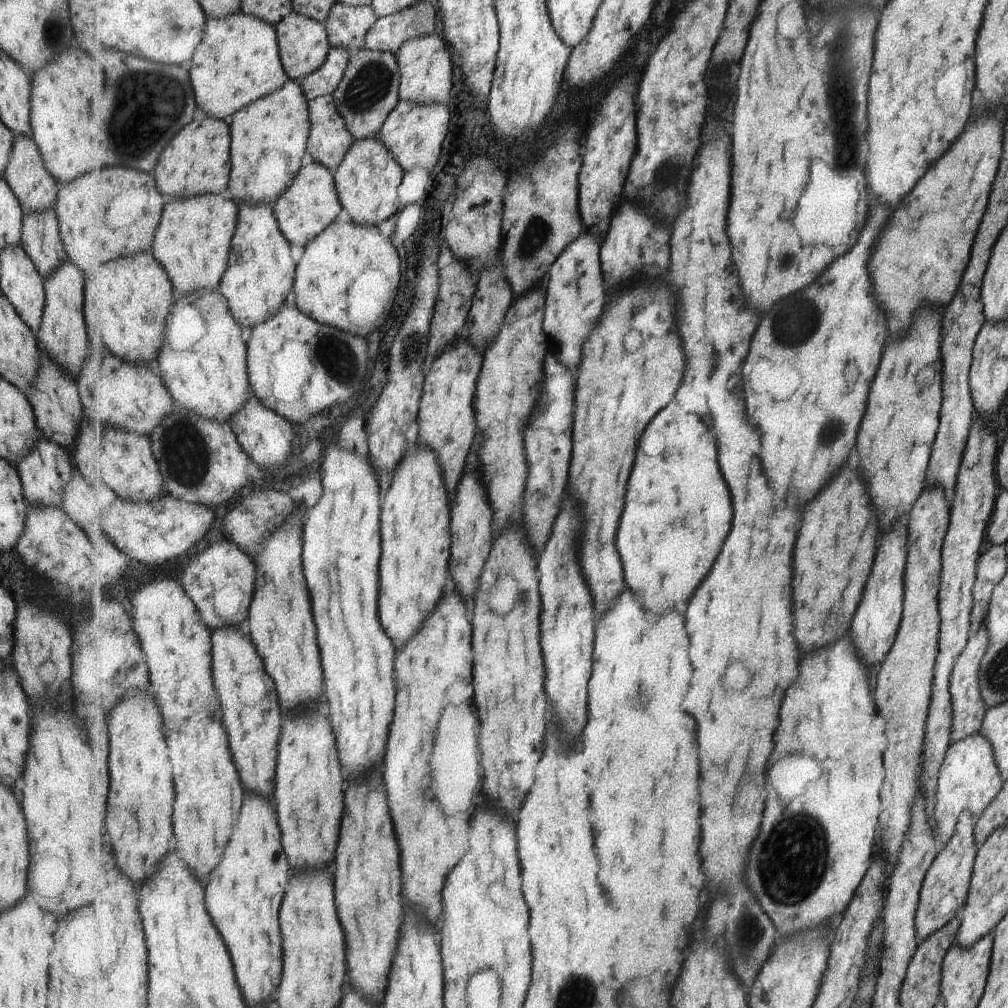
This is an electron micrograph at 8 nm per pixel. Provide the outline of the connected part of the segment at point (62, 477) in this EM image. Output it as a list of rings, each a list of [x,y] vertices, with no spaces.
[[[39,436],[31,447],[31,450],[16,464],[21,481],[22,495],[27,504],[39,507],[56,507],[62,505],[62,494],[65,483],[72,477],[69,452],[62,449],[54,442],[41,439]]]

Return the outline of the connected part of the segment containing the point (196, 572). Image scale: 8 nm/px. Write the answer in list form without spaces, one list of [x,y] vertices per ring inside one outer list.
[[[227,538],[197,554],[189,561],[181,575],[180,582],[190,594],[193,602],[199,606],[203,622],[214,631],[229,626],[239,626],[249,612],[255,592],[255,572],[253,560],[233,540]]]

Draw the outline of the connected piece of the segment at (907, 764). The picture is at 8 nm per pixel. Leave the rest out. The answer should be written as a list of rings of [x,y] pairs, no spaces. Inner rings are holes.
[[[925,485],[922,493],[914,500],[910,512],[906,514],[904,523],[906,526],[906,564],[904,568],[904,594],[902,598],[901,624],[898,625],[897,636],[894,638],[894,644],[890,646],[890,652],[886,654],[886,657],[883,659],[883,664],[877,672],[877,694],[875,694],[875,698],[877,698],[877,706],[880,706],[881,715],[885,720],[885,736],[887,742],[886,750],[882,756],[882,766],[885,770],[885,778],[884,785],[882,786],[882,813],[880,814],[880,826],[877,832],[878,836],[876,837],[877,846],[879,846],[879,852],[877,853],[881,853],[886,860],[887,880],[891,871],[894,869],[894,862],[898,861],[898,854],[901,853],[901,844],[905,842],[905,838],[907,838],[907,834],[909,834],[911,804],[913,804],[913,800],[918,792],[918,786],[915,784],[915,770],[917,770],[917,764],[919,764],[919,752],[921,752],[923,742],[925,741],[925,722],[927,713],[929,712],[931,686],[933,686],[934,661],[937,660],[938,654],[938,626],[941,624],[941,617],[938,614],[938,586],[941,584],[942,542],[945,540],[948,525],[948,504],[942,490],[939,487]]]

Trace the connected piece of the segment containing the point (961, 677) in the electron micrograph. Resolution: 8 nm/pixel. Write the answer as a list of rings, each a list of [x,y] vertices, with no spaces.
[[[983,626],[971,636],[968,636],[963,650],[958,654],[958,657],[953,661],[949,678],[948,678],[948,693],[950,694],[950,737],[949,744],[963,740],[969,735],[979,732],[982,719],[986,711],[984,702],[980,697],[978,689],[978,664],[987,648],[987,634]]]

